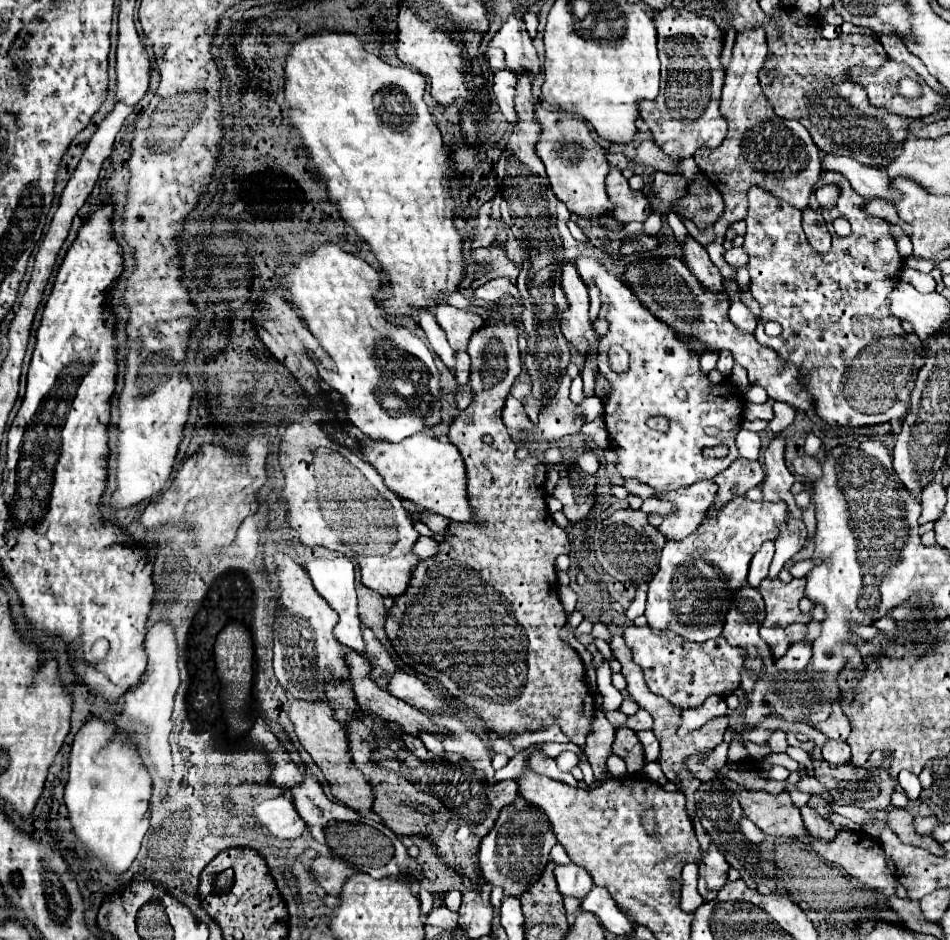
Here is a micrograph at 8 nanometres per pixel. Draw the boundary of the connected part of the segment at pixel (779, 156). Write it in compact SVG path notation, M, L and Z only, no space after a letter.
M755 27L751 31L741 33L733 45L733 57L727 71L727 79L723 85L721 97L721 115L729 123L729 133L725 141L717 149L697 149L693 155L701 173L715 185L725 201L725 213L715 223L715 241L711 241L705 249L711 261L719 267L721 275L729 281L737 281L735 269L725 261L725 231L731 223L745 219L747 213L747 191L757 185L771 195L785 199L797 209L807 207L807 199L821 177L821 161L819 149L813 143L809 131L801 127L797 121L779 119L761 91L757 71L761 69L767 57L767 41L765 31Z

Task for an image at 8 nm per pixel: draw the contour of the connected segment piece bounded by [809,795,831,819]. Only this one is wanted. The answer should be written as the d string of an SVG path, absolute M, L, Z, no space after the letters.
M813 795L813 797L811 797L811 801L809 801L809 805L811 805L811 807L815 805L813 809L815 809L819 815L823 815L825 819L829 819L829 813L831 813L831 805L829 805L829 803L827 803L827 801L825 801L821 795Z

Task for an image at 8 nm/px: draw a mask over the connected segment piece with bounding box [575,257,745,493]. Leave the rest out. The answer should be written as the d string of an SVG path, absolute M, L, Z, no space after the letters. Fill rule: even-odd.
M579 257L575 265L581 279L585 283L593 279L601 291L601 301L609 303L609 331L601 337L607 339L607 353L611 343L619 343L631 357L629 369L621 375L611 369L607 359L607 379L613 385L613 395L605 403L605 423L611 449L617 453L619 475L623 479L637 479L665 493L689 487L701 479L713 479L717 473L725 471L739 457L735 437L743 421L743 393L729 383L711 383L707 375L701 373L699 353L681 341L669 325L653 317L629 287L599 261ZM655 415L671 419L671 429L667 433L653 431L645 425L645 421ZM705 427L721 429L721 437L709 437ZM719 443L729 445L729 455L725 459L705 459L701 455L703 447Z

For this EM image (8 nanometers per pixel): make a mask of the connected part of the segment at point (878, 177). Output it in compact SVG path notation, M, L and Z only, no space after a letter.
M823 153L823 167L827 171L837 171L845 175L851 183L851 187L865 199L885 199L885 201L897 201L901 193L893 189L889 177L881 169L865 167L857 163L849 155L835 155L835 153Z

